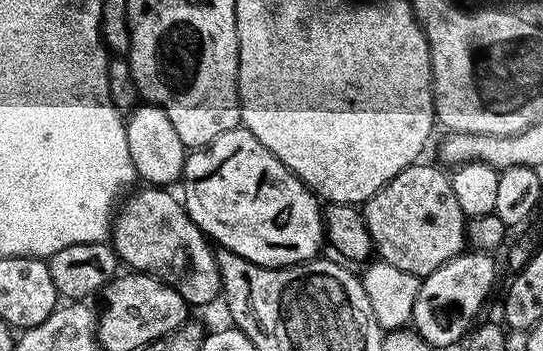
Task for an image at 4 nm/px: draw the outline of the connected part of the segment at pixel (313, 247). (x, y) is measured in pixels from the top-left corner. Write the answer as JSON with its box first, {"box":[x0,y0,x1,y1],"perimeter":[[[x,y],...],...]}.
{"box":[181,130,324,266],"perimeter":[[[230,130],[221,132],[208,146],[192,149],[185,160],[181,179],[181,201],[188,216],[203,229],[212,243],[229,252],[237,252],[245,260],[258,266],[296,266],[298,262],[309,262],[324,249],[323,210],[315,191],[307,187],[297,175],[253,132]]]}

